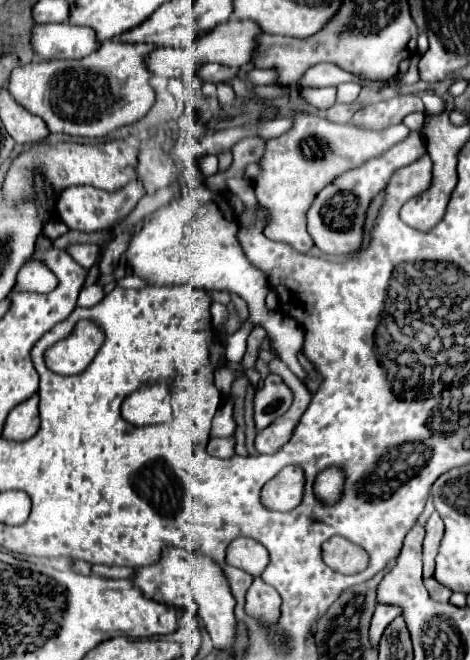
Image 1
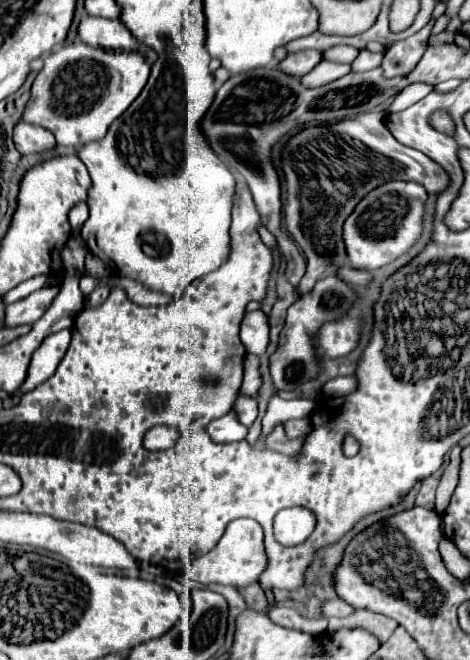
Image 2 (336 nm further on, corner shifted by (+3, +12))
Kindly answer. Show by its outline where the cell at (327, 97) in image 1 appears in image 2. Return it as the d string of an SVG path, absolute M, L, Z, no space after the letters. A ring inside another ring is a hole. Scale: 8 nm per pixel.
M322 60L316 68L312 68L312 72L300 76L300 82L308 88L316 88L316 86L330 84L332 80L338 80L338 78L342 78L348 72L350 72L348 64L338 64L338 62Z

